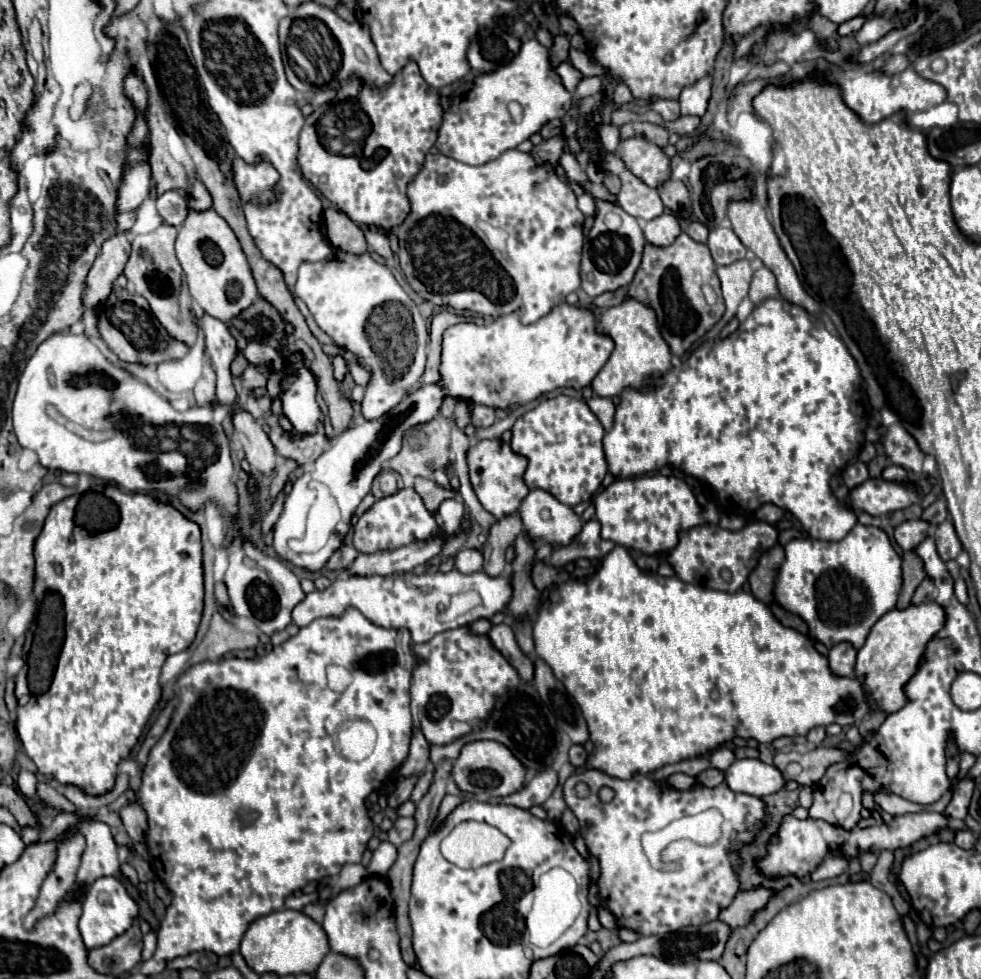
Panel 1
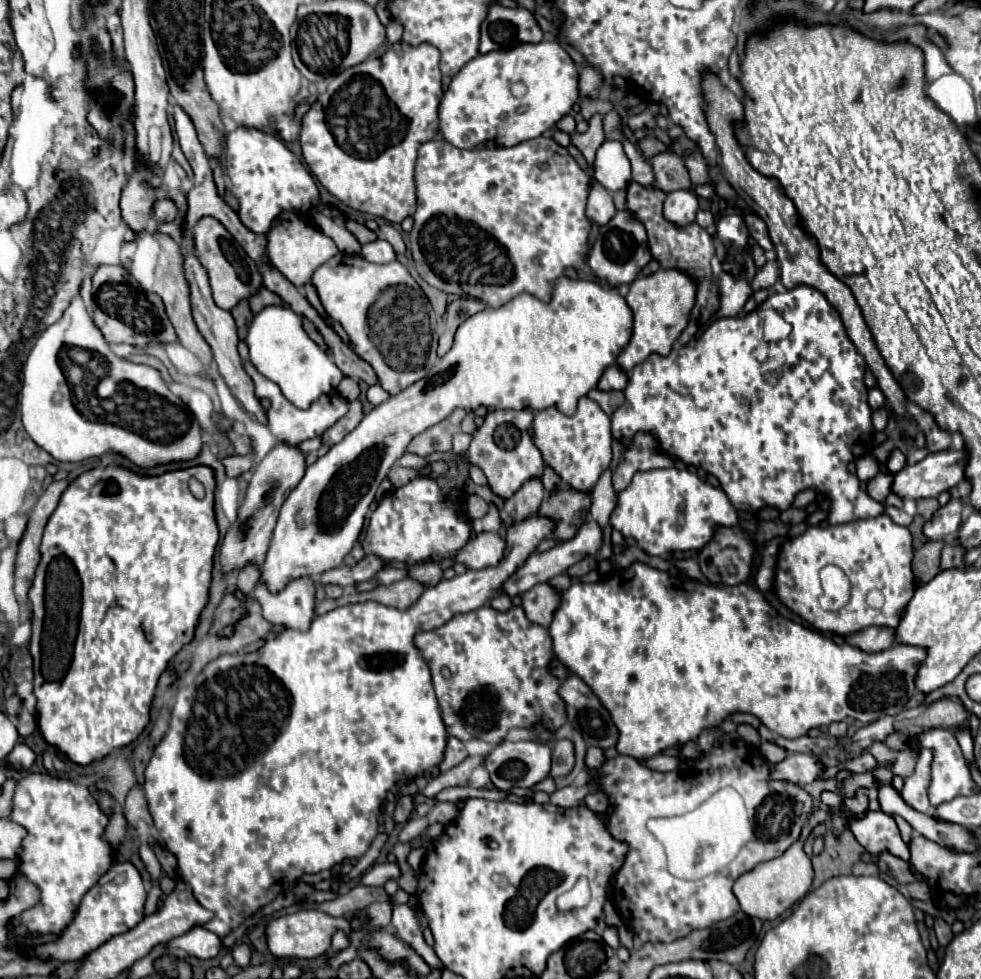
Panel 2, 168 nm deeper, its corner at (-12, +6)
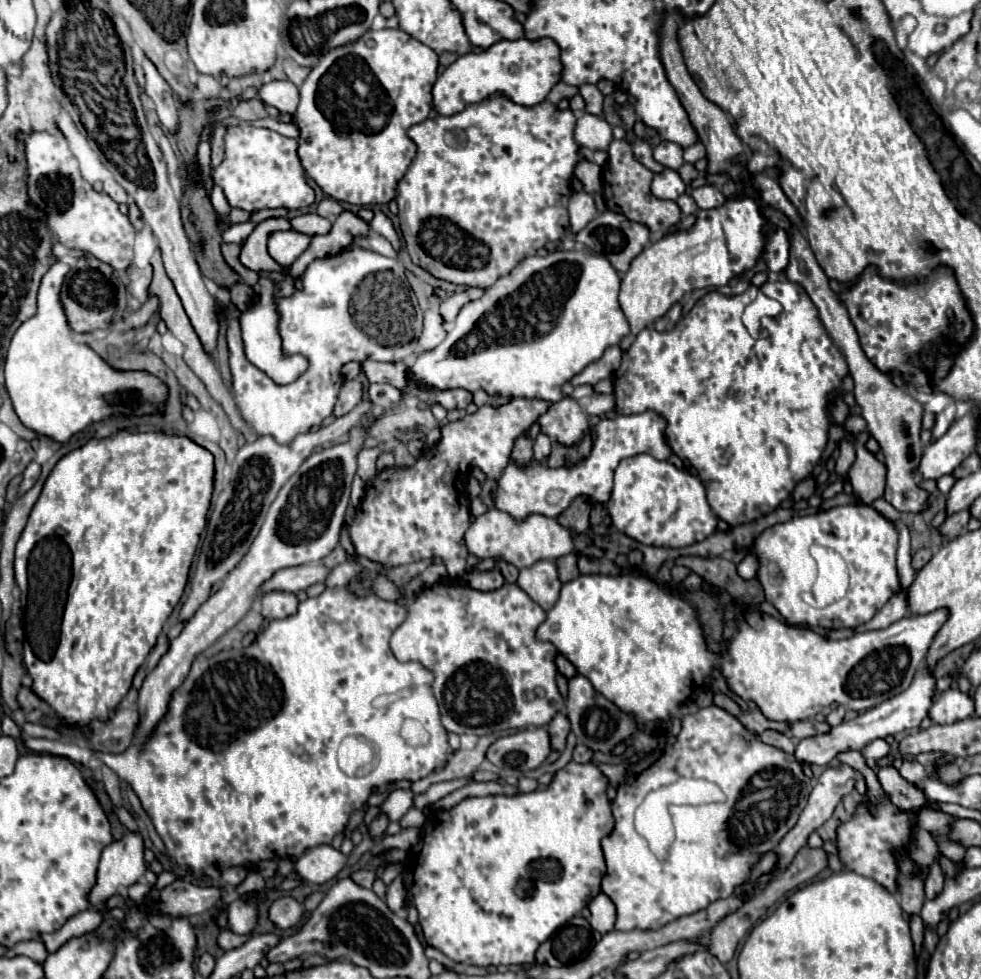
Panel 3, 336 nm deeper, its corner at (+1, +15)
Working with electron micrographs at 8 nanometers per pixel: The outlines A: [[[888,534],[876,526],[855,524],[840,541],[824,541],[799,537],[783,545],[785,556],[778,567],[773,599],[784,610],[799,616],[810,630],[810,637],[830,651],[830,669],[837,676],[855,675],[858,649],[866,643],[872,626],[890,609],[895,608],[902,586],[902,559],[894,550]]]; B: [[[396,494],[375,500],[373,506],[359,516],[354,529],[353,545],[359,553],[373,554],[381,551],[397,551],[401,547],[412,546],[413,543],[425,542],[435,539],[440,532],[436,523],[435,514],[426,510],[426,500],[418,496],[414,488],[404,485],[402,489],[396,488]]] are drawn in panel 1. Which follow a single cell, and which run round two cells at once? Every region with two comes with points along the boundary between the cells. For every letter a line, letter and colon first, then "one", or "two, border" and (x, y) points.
A: two, border (828, 648), (840, 641), (849, 641), (857, 649)
B: one

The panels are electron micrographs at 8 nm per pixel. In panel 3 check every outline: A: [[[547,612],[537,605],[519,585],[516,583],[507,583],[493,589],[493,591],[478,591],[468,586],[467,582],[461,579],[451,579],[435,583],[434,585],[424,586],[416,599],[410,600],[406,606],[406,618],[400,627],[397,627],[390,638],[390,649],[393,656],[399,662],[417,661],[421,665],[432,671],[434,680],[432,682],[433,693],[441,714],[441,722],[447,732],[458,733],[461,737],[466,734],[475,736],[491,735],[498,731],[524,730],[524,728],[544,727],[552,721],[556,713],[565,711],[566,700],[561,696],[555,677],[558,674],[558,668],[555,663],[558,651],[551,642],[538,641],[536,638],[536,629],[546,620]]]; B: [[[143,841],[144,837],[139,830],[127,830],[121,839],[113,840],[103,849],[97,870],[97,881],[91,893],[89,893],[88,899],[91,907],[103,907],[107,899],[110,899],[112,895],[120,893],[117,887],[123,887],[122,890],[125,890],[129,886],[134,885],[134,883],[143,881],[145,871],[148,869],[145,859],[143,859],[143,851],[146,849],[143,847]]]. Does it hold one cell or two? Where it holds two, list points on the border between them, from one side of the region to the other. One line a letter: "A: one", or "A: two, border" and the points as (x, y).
A: one
B: one

